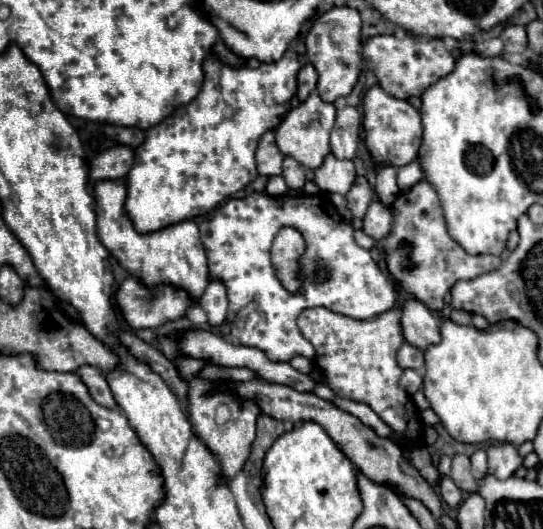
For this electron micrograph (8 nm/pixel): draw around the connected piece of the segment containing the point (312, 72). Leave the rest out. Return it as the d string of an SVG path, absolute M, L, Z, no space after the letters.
M305 64L303 70L299 72L299 90L297 90L297 98L303 102L309 92L313 92L317 86L317 70L311 64Z

